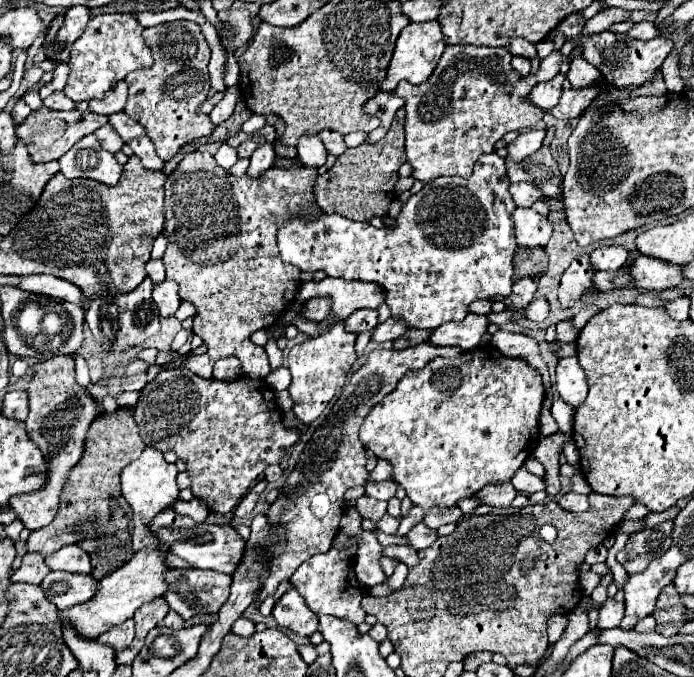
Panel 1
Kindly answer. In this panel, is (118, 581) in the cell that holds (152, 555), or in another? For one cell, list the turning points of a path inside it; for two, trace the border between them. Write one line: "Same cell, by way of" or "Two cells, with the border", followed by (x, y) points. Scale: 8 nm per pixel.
Same cell, by way of (143, 576)

